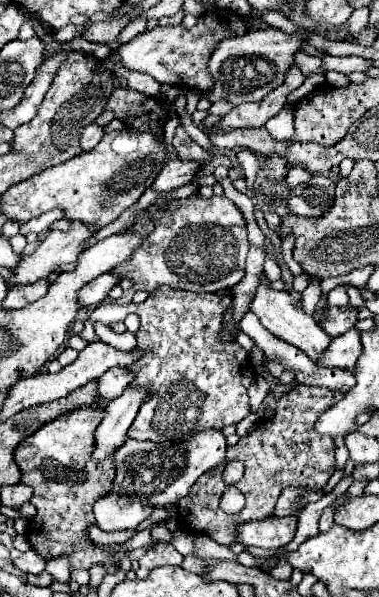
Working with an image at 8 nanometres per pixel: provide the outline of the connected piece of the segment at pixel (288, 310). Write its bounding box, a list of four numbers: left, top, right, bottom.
[250,273,330,361]

